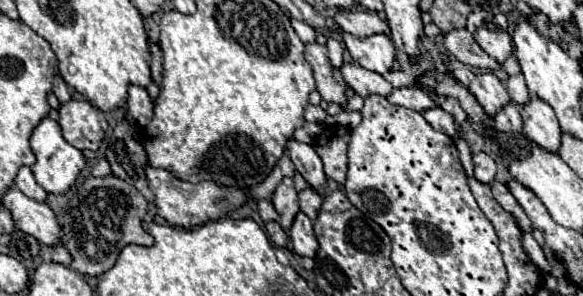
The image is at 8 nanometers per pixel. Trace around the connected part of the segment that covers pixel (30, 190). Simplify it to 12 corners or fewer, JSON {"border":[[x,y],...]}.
{"border":[[28,166],[16,176],[16,188],[28,198],[44,202],[48,192],[36,184]]}

